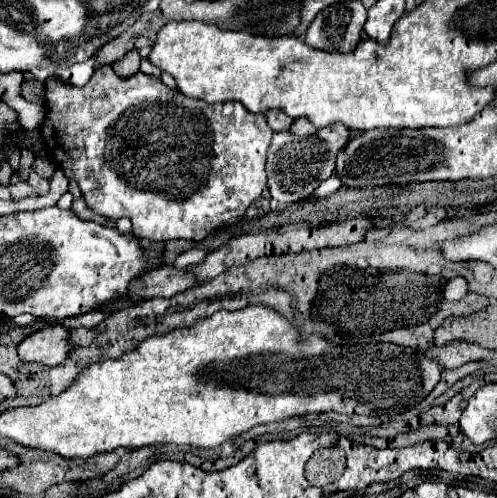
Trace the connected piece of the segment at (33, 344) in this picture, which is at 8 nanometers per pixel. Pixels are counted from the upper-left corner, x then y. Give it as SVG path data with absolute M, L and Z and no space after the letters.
M53 324L45 330L39 330L39 332L27 336L17 346L17 354L25 362L57 366L67 358L69 348L71 348L71 344L67 342L65 326L63 324Z

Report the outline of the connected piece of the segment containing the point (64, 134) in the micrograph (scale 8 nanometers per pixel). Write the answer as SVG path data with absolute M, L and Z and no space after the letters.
M103 64L83 88L57 78L47 80L45 110L43 132L47 134L47 144L63 148L63 156L71 160L71 164L59 162L57 168L79 184L83 200L91 210L111 220L129 218L137 238L151 242L175 238L203 240L213 230L243 218L267 184L265 156L273 130L267 128L263 114L257 116L239 104L229 104L225 118L221 104L209 106L203 100L187 98L143 72L121 78L111 66Z

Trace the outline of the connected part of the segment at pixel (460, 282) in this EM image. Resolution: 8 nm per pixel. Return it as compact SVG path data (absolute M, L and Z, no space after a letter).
M457 276L457 278L451 278L451 280L445 284L445 292L443 292L443 294L445 294L445 300L457 302L457 300L461 300L467 292L469 292L467 280L461 278L461 276Z

